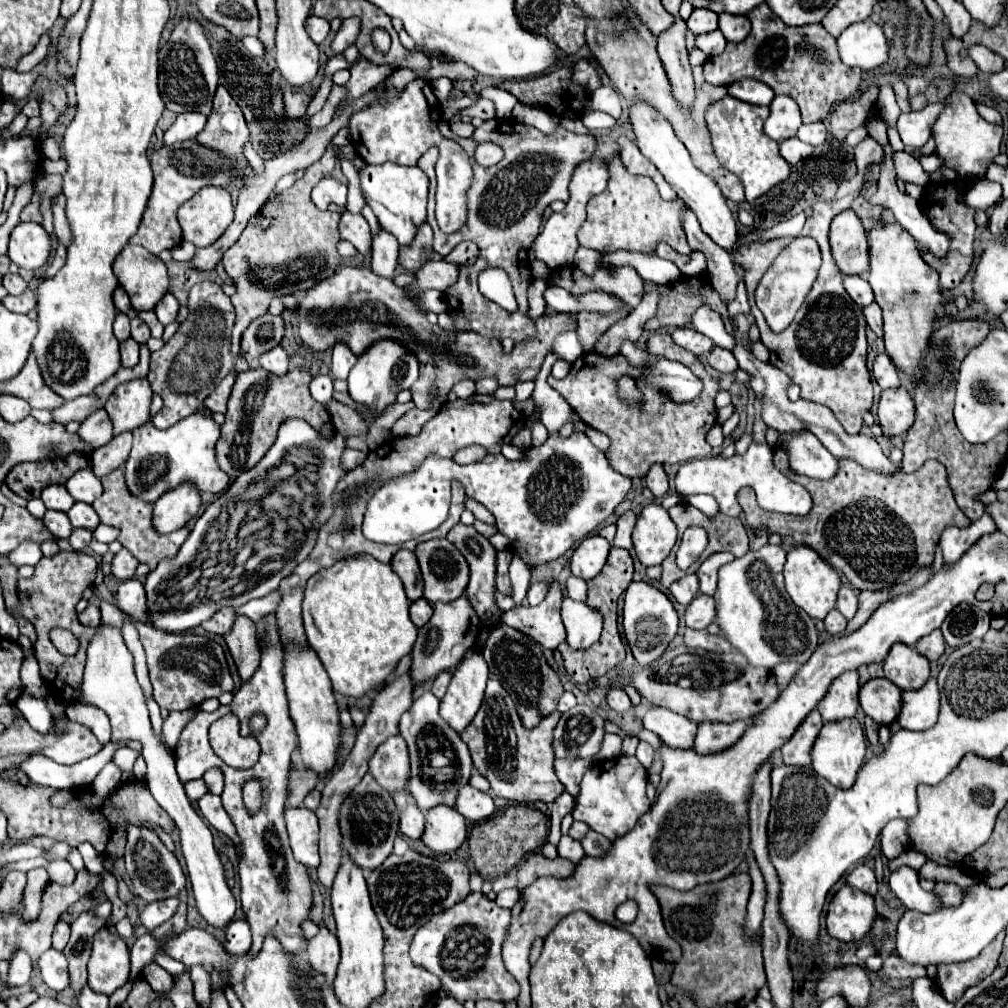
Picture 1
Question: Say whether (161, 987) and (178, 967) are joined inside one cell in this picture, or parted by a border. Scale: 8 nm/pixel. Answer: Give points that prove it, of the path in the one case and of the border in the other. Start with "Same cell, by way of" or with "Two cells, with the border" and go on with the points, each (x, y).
Two cells, with the border (155, 963), (161, 966), (161, 968), (164, 968), (167, 972), (169, 972), (169, 974), (172, 974), (173, 976)

